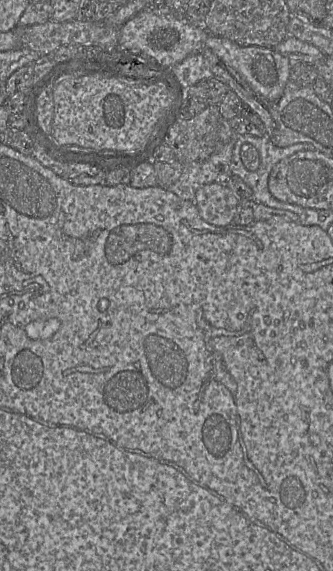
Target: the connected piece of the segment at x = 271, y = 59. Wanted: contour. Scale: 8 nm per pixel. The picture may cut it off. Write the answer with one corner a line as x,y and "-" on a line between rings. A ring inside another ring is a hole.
209,34
205,47
210,49
226,65
234,69
250,89
262,99
276,102
282,97
290,78
292,62
274,48
240,46
227,38
213,34

